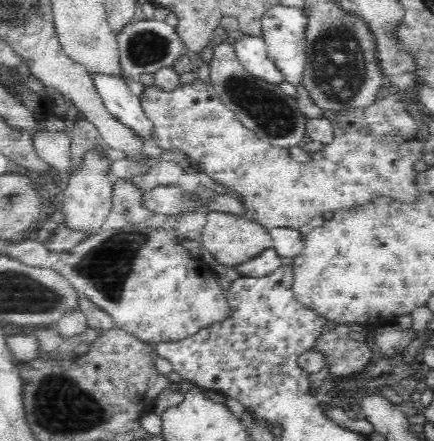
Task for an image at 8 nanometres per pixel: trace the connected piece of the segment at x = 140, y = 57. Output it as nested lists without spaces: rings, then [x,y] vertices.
[[[145,19],[128,24],[116,37],[120,47],[122,74],[128,80],[137,79],[141,72],[154,73],[160,68],[171,67],[180,56],[190,55],[189,47],[177,29],[163,20]]]

